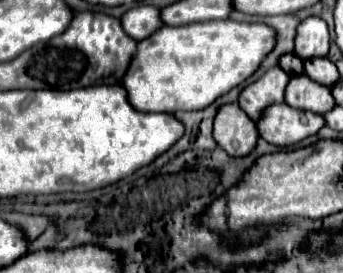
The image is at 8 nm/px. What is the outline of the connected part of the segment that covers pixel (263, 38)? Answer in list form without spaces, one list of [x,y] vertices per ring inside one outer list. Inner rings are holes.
[[[232,20],[196,22],[186,26],[164,26],[156,34],[138,42],[122,86],[138,112],[178,112],[202,110],[220,94],[248,80],[264,54],[274,46],[272,30],[264,24]]]

